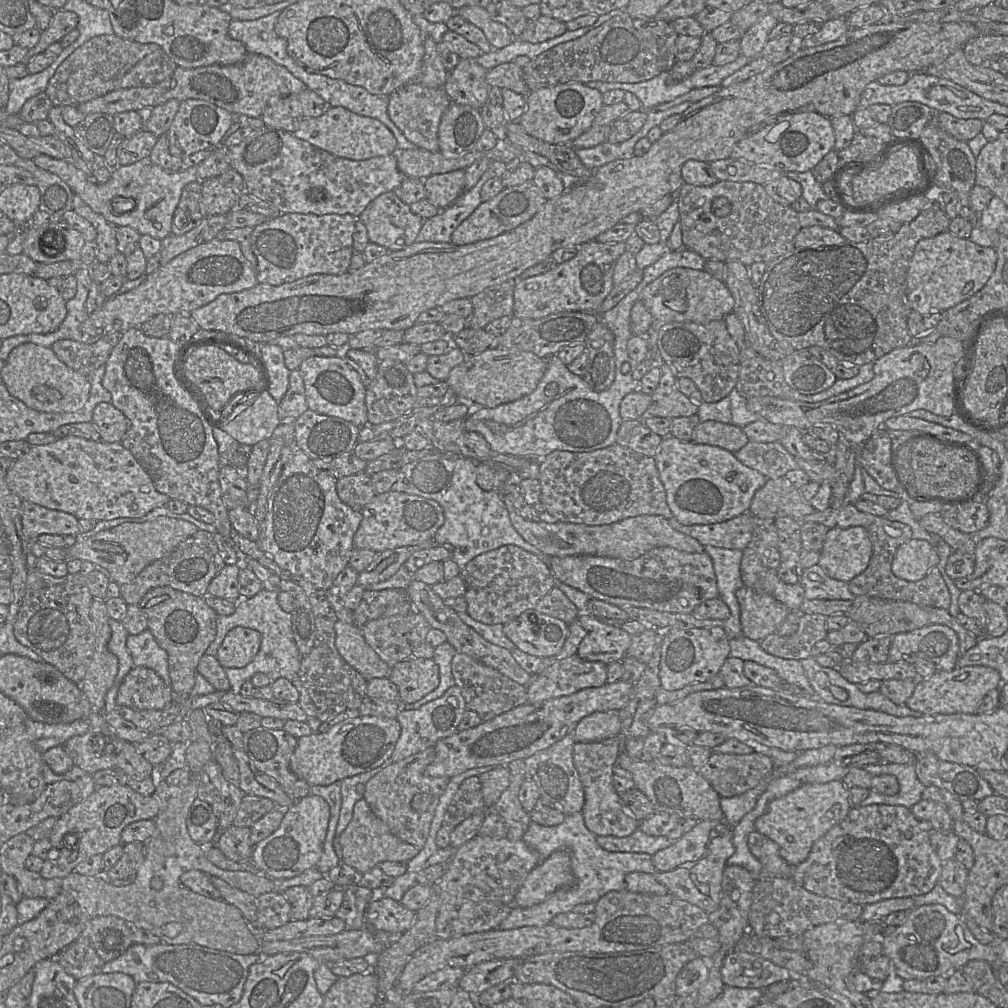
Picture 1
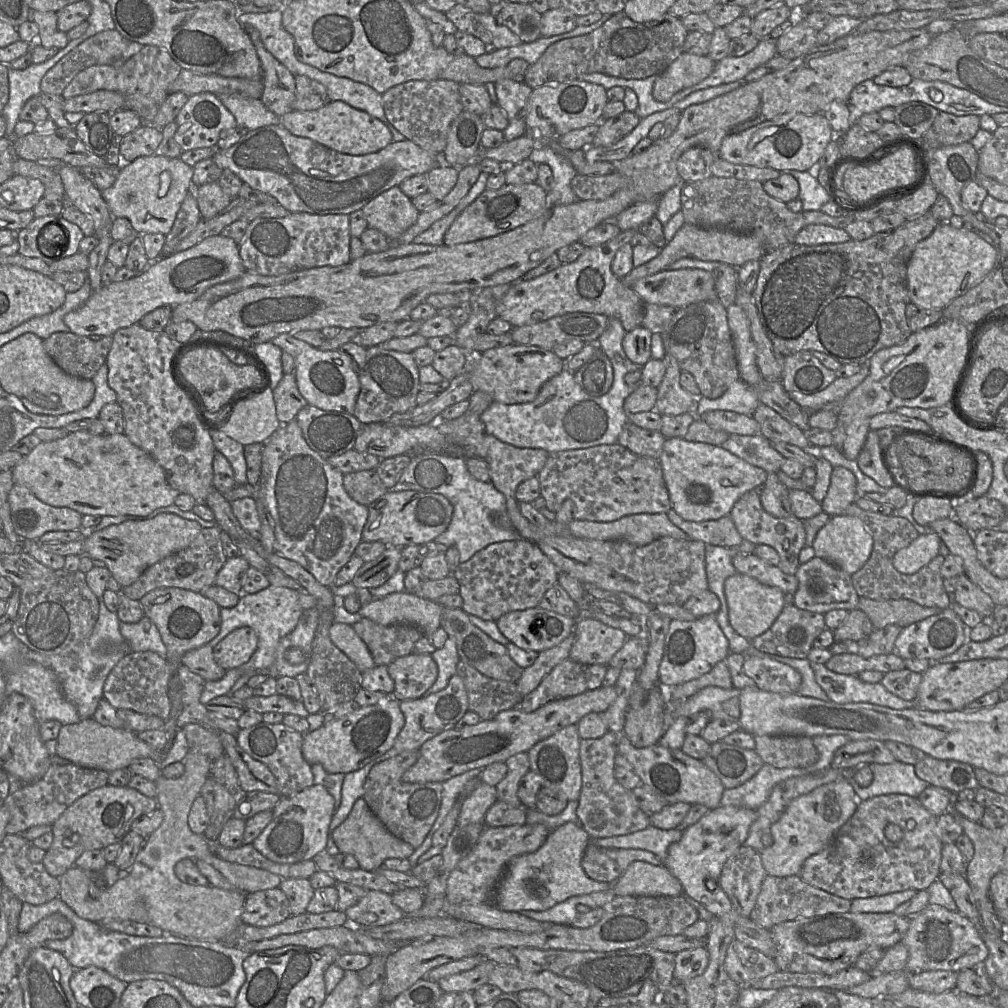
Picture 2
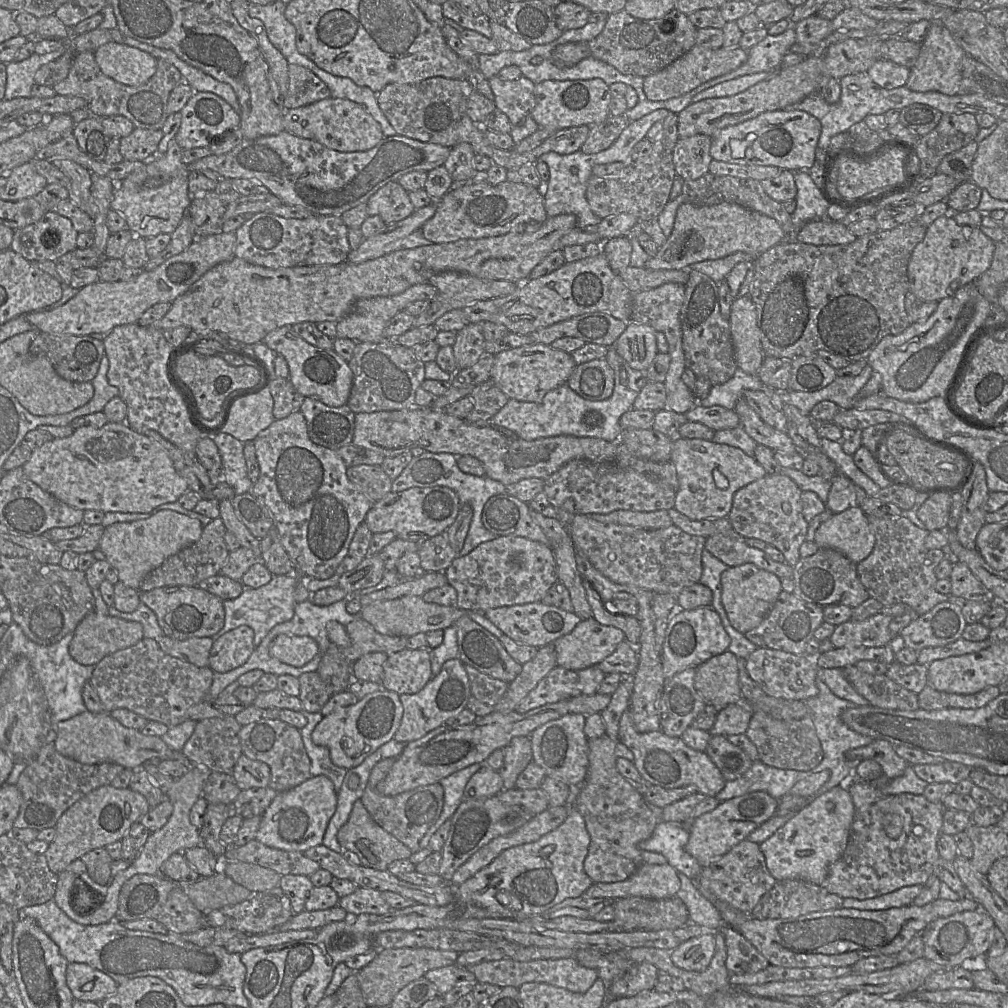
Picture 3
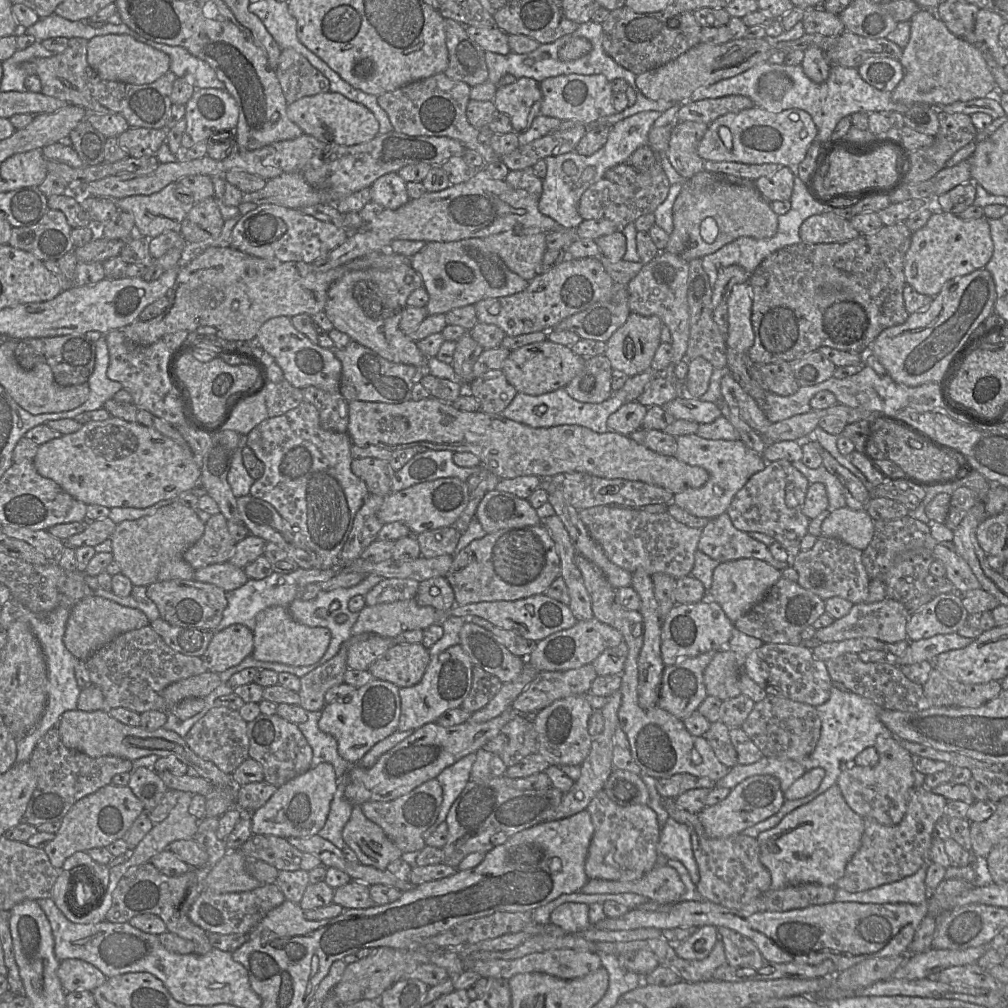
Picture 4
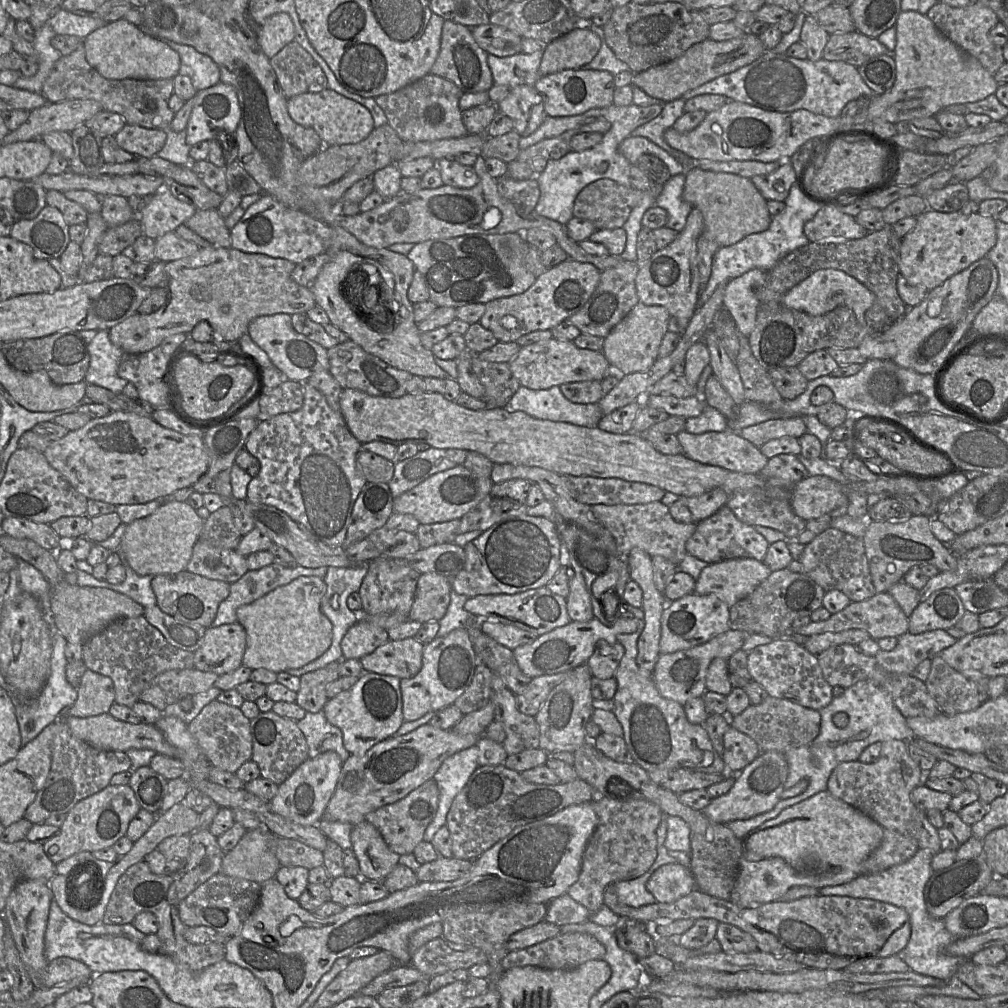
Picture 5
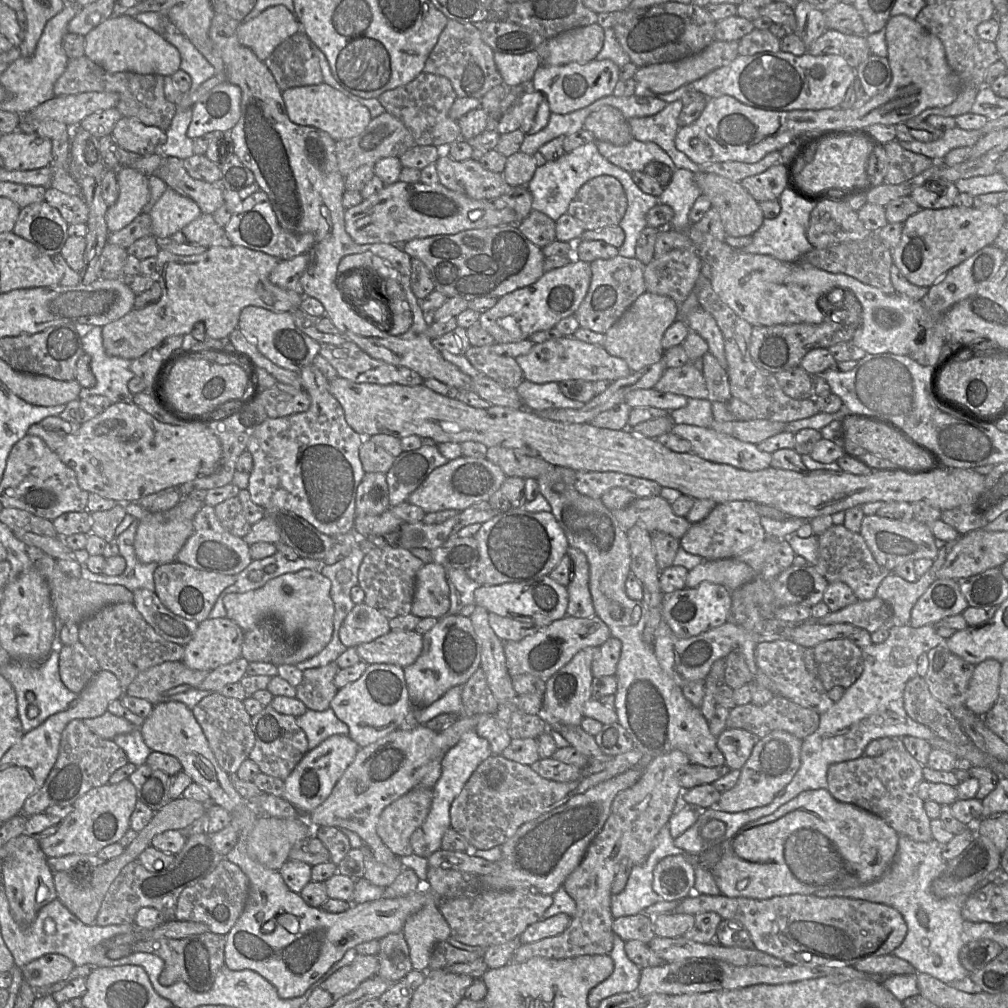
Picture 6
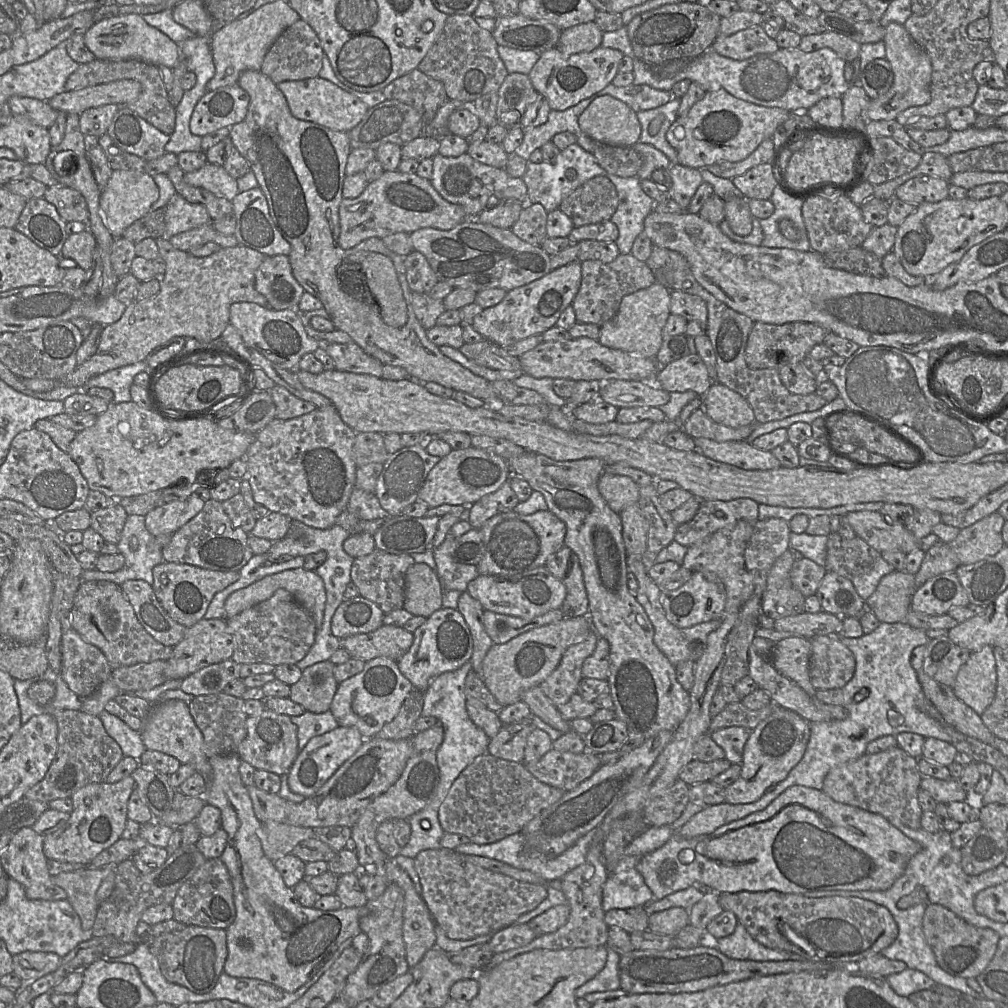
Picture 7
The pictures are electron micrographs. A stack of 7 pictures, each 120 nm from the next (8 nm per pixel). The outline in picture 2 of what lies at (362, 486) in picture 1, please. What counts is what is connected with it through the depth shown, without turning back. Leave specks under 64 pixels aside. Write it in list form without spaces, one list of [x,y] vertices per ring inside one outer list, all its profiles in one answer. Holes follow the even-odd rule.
[[[376,470],[344,474],[343,486],[354,501],[365,506],[370,505],[388,491]]]

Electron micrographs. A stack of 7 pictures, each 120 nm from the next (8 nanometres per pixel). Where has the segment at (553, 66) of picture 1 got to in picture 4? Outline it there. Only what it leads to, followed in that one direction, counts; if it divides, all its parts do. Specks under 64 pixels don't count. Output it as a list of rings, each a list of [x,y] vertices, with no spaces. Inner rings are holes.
[[[674,3],[652,13],[637,13],[624,5],[610,11],[601,25],[605,53],[635,75],[663,66],[696,46],[700,43],[702,29],[691,11],[681,9]]]

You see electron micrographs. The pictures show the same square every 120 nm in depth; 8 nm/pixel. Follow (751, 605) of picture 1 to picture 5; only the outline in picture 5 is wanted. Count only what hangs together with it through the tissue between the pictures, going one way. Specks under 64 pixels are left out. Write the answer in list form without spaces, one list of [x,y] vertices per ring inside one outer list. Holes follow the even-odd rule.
[[[734,558],[710,563],[696,580],[699,595],[715,594],[730,608],[751,594],[772,571],[763,561],[753,558]]]

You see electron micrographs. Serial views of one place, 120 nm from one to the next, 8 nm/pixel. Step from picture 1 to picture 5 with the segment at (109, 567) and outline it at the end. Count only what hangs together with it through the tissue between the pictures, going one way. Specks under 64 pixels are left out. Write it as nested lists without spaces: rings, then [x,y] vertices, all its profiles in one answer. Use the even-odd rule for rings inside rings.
[[[169,501],[151,515],[128,524],[119,550],[130,567],[140,576],[177,574],[186,570],[203,526],[204,520],[186,501]]]

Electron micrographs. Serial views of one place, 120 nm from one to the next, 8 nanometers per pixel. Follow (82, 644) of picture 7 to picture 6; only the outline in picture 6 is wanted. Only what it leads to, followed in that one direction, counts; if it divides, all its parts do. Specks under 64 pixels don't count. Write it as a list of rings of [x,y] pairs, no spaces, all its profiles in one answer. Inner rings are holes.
[[[77,641],[59,649],[59,676],[63,685],[79,695],[101,670],[97,659]]]

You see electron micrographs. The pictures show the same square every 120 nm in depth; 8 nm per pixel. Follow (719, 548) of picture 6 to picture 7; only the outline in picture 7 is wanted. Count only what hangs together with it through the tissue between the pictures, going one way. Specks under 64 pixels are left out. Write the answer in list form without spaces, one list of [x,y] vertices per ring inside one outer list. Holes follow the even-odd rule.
[[[749,498],[701,501],[694,518],[678,525],[674,540],[688,548],[720,529],[733,529],[741,520],[756,522],[758,506]]]

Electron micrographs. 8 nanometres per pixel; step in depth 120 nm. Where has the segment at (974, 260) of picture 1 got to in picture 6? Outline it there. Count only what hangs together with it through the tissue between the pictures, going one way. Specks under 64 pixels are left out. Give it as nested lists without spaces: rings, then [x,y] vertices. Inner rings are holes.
[[[992,205],[920,209],[903,223],[900,242],[892,250],[893,263],[910,283],[930,287],[949,270],[993,244],[1005,222],[1006,216]]]

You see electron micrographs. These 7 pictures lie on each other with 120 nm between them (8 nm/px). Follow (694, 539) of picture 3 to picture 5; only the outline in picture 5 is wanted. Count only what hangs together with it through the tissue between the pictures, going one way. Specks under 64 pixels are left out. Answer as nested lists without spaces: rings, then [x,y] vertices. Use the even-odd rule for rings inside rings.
[[[662,501],[646,504],[596,504],[591,506],[594,517],[612,534],[619,555],[628,557],[633,548],[640,548],[651,557],[662,556],[678,565],[686,556],[686,542],[696,530],[696,523],[675,521],[669,507]]]

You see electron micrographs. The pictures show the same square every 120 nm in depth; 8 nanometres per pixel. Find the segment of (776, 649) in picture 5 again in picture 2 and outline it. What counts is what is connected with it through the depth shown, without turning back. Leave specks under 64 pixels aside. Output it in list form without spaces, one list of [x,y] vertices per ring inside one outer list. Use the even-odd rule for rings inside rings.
[[[746,657],[743,670],[763,691],[797,693],[802,682],[802,676],[796,669],[770,657]]]

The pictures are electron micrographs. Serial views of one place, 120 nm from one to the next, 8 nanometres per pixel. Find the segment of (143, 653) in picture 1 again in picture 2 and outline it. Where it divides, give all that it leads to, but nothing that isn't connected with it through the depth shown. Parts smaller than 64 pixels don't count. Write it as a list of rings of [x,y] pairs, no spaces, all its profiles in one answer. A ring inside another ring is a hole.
[[[144,616],[136,623],[120,621],[119,630],[127,641],[130,651],[152,651],[166,659],[166,646],[162,641],[156,625],[147,616]]]

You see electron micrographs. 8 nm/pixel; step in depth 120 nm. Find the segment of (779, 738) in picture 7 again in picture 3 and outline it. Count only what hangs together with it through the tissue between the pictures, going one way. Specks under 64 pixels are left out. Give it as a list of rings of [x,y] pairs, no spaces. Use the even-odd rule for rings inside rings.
[[[755,791],[720,802],[710,812],[689,822],[689,840],[686,851],[707,866],[747,839],[748,835],[776,813],[779,800],[764,791]]]

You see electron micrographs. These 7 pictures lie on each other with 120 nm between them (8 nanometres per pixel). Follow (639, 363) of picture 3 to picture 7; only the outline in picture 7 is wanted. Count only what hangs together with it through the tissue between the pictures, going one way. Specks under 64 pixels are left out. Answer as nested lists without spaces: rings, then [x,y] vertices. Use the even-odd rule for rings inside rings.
[[[657,282],[625,296],[616,315],[600,326],[600,344],[655,359],[663,343],[663,328],[671,314],[670,299],[671,291]]]

